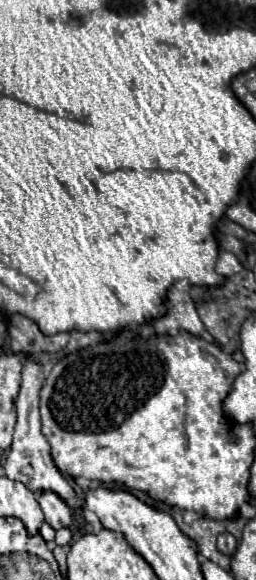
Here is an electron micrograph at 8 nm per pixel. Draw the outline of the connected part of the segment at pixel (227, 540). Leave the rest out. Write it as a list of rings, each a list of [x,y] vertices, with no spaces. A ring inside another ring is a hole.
[[[229,532],[219,534],[219,536],[217,536],[217,548],[219,548],[219,552],[223,552],[223,554],[227,554],[227,556],[233,556],[233,550],[237,548],[235,536],[229,534]]]

